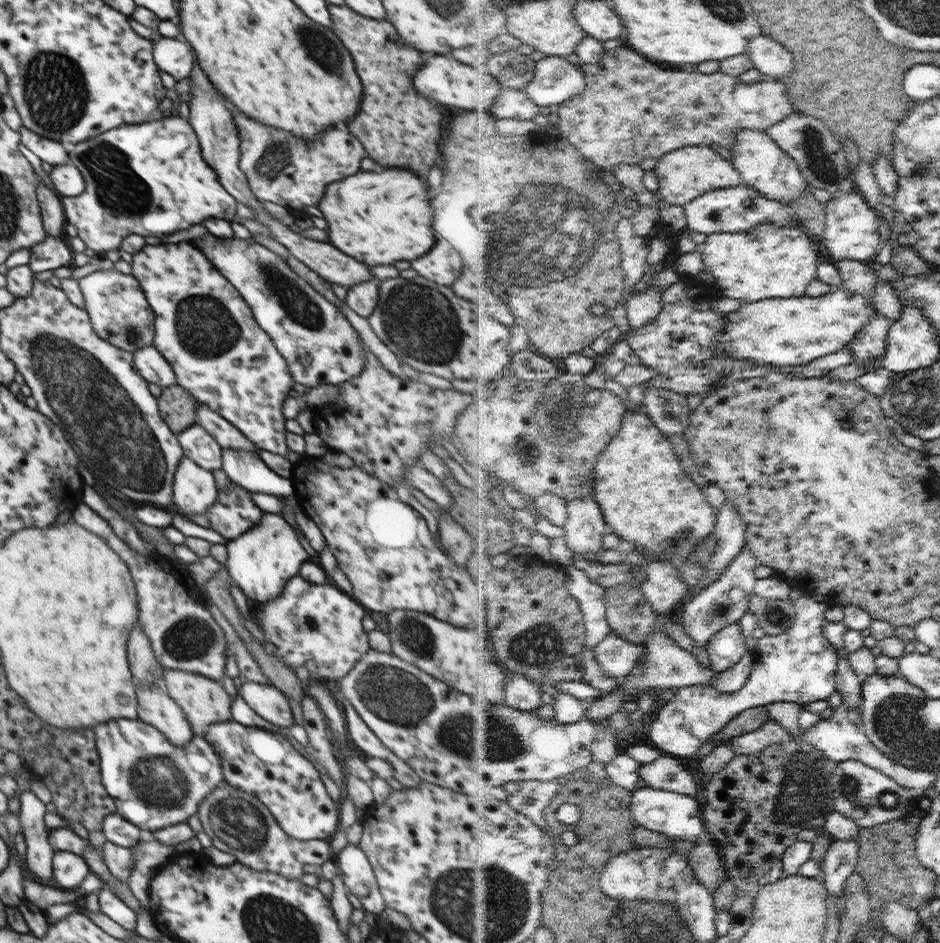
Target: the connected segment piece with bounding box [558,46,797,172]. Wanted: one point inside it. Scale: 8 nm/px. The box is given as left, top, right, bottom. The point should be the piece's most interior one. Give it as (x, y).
(632, 109)

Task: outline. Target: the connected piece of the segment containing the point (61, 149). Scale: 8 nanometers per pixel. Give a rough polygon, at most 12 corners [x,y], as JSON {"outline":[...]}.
{"outline":[[24,126],[21,145],[51,165],[70,164],[67,145]]}

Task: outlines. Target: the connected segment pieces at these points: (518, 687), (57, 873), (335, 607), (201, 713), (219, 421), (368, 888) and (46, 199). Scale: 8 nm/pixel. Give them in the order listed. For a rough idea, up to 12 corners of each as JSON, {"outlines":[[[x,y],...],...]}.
{"outlines":[[[510,672],[507,697],[518,710],[543,706],[541,686]],[[55,851],[54,880],[66,890],[91,872],[83,856]],[[299,575],[251,608],[268,654],[338,681],[369,613]],[[163,669],[162,686],[195,736],[233,720],[220,681]],[[204,403],[196,406],[196,424],[221,448],[259,448]],[[359,845],[338,855],[343,883],[365,911],[387,907]],[[38,178],[46,234],[61,237],[67,224],[58,196]]]}

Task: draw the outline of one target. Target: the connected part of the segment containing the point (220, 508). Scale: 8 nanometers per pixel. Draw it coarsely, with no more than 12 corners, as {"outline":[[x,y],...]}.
{"outline":[[231,482],[205,514],[231,541],[258,525],[264,512],[252,492]]}

